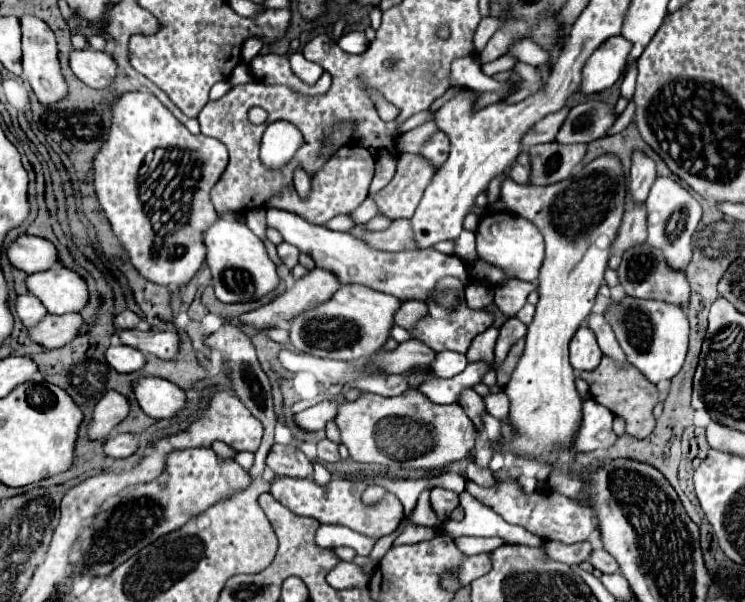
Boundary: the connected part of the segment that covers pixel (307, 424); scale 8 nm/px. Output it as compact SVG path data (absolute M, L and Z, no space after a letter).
M343 398L343 400L323 400L323 402L303 410L303 412L295 414L295 422L297 422L297 426L301 426L309 432L321 430L321 428L325 428L325 424L329 420L333 420L337 416L337 410L345 400L347 398Z

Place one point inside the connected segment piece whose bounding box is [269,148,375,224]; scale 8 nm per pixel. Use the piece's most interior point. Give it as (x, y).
(341, 185)

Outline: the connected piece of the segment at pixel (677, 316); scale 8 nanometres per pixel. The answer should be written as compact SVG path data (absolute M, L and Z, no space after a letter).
M623 296L621 300L611 300L603 316L613 328L615 338L625 350L629 362L639 368L651 382L657 384L661 380L671 380L681 370L689 338L689 320L683 306Z

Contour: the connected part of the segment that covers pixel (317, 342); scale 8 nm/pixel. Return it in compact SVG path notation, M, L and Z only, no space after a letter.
M341 286L325 304L305 310L305 314L289 322L291 344L305 354L333 360L365 360L383 350L401 306L399 298L369 290L367 286Z

